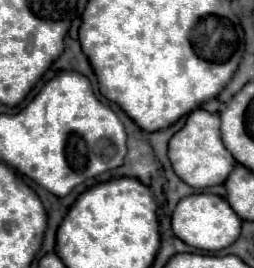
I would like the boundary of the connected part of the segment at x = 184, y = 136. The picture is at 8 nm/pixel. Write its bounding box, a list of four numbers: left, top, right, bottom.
[168,108,236,188]

